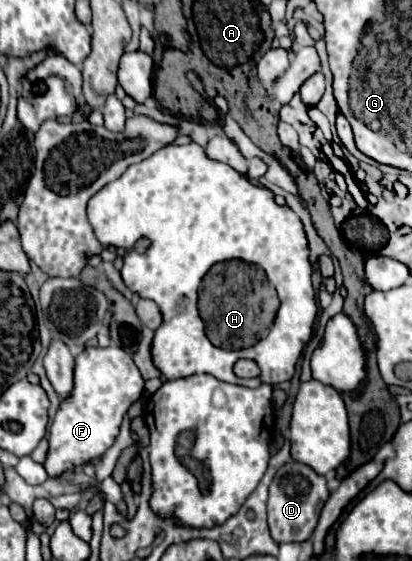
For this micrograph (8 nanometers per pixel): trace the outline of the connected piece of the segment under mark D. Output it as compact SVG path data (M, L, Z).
M290 461L282 469L278 469L270 485L270 497L268 497L268 525L272 539L278 545L308 541L318 525L318 517L324 503L328 501L328 495L330 491L326 487L326 479L314 473L308 465Z

